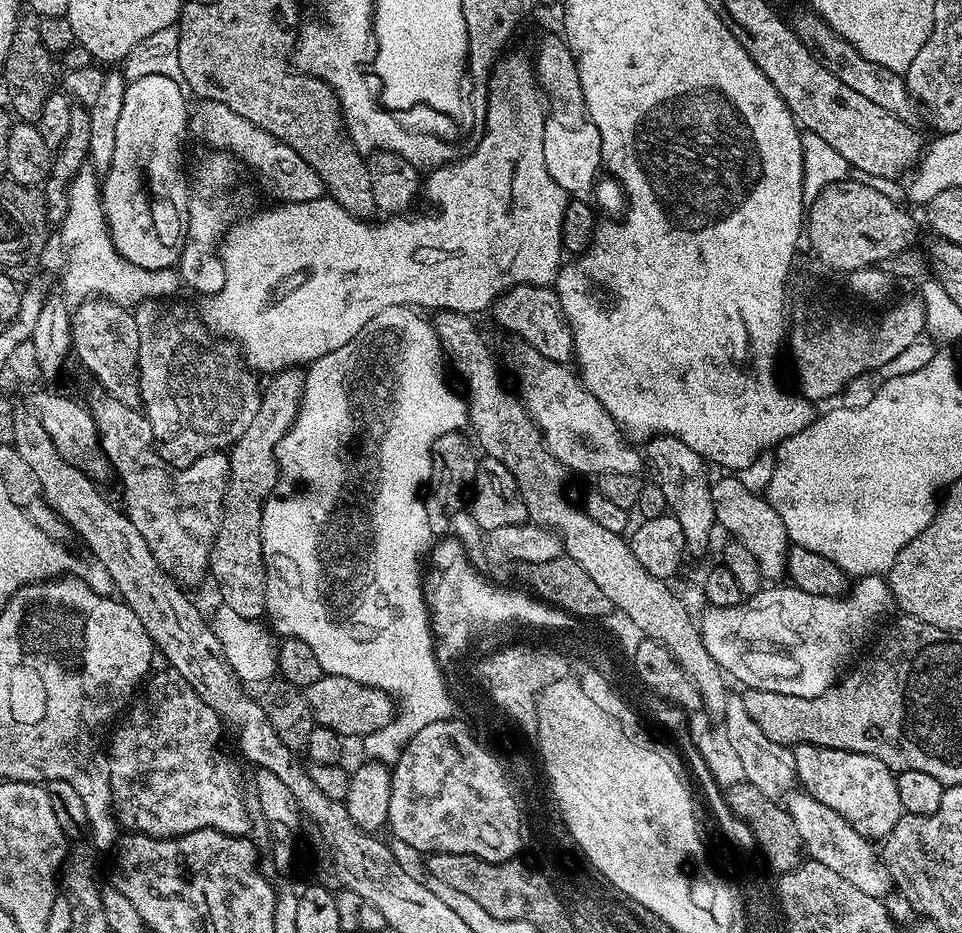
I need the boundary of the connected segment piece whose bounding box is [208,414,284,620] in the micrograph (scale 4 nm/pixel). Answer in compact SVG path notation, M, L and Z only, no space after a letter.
M254 414L254 419L256 424L251 424L252 428L246 426L248 436L238 438L227 453L230 464L228 489L225 491L222 524L209 552L208 571L211 579L213 581L216 579L214 588L222 601L223 607L234 610L234 614L238 614L241 618L260 620L266 612L264 607L264 555L260 542L260 523L262 522L264 501L268 499L270 494L275 493L278 488L280 467L276 464L276 449L272 444L278 447L280 441L276 436L282 439L284 435L276 432L276 428L268 428L268 424L264 424L264 420L260 420L260 416Z

